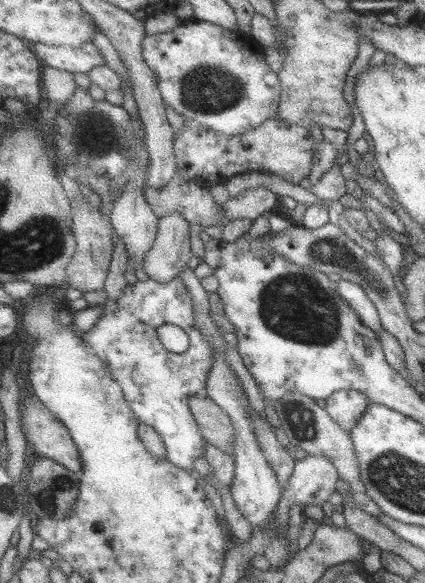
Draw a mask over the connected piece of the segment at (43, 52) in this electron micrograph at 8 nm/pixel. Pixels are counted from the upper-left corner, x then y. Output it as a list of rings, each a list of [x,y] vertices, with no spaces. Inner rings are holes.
[[[35,43],[32,47],[45,64],[69,72],[88,72],[106,64],[106,57],[94,44],[80,47],[51,46]]]

